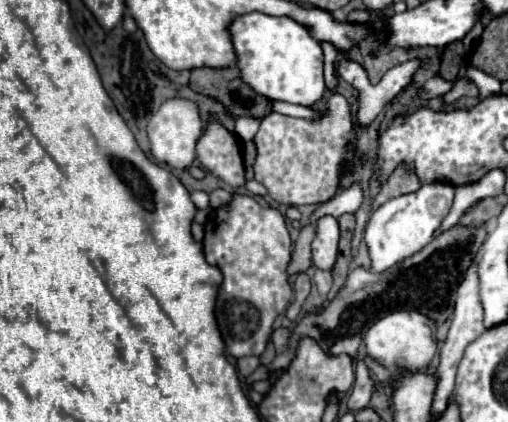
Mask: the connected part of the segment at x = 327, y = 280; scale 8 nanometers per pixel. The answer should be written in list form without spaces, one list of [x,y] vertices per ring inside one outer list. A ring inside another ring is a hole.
[[[316,269],[314,275],[314,284],[322,296],[326,296],[331,290],[333,284],[332,274],[329,271]]]

